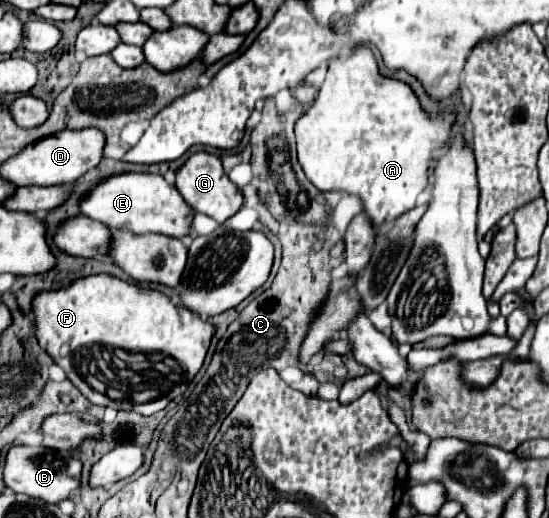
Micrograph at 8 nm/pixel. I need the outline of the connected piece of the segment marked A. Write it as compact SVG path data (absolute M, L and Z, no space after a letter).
M361 46L355 48L349 58L335 58L329 62L327 78L313 106L295 124L297 156L305 176L317 190L343 190L349 194L357 194L363 202L365 214L371 218L373 226L379 228L383 224L391 224L415 206L419 192L423 192L423 188L427 186L431 152L447 144L447 140L451 138L451 124L453 116L427 116L409 86L397 80L383 78L379 74L373 52Z

